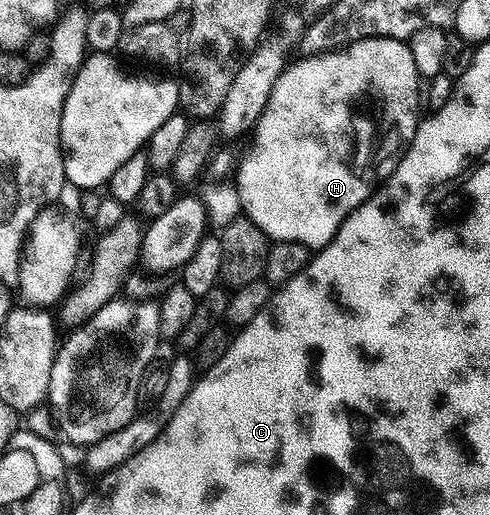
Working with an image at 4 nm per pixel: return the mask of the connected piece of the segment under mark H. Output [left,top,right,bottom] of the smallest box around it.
[234,36,422,250]

